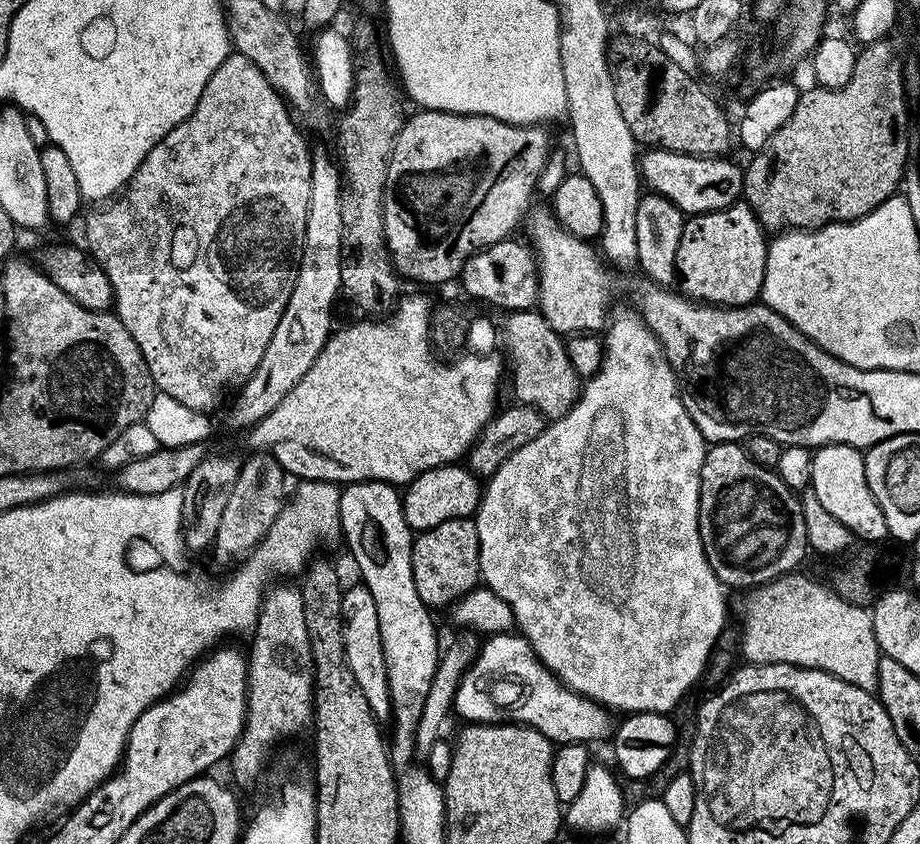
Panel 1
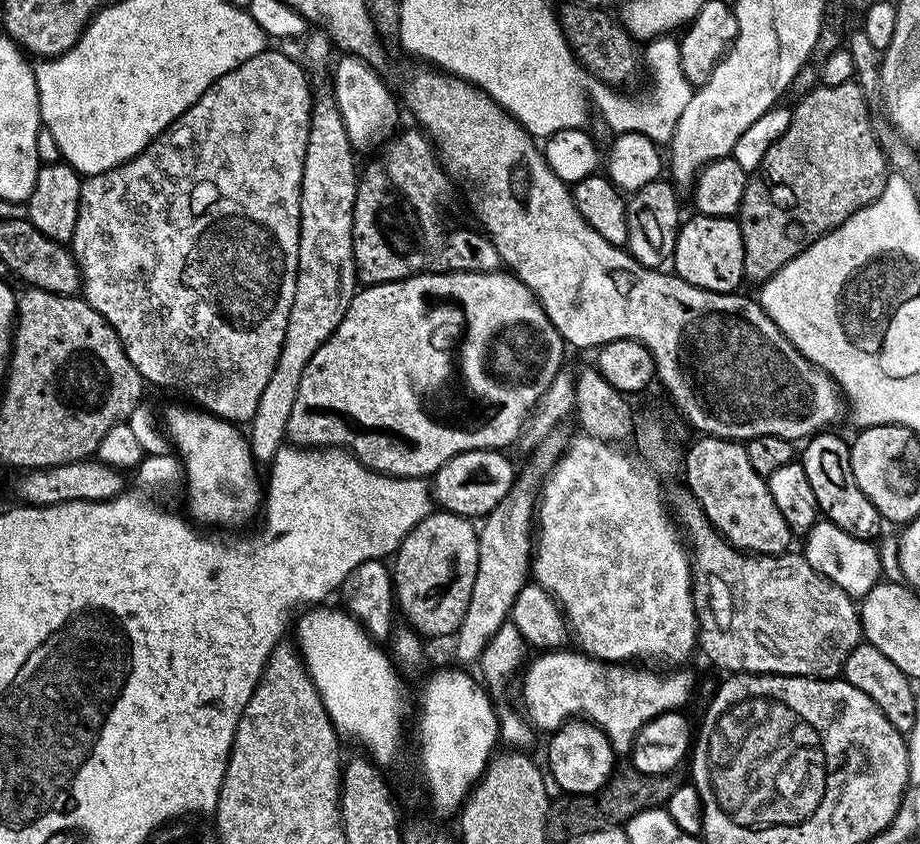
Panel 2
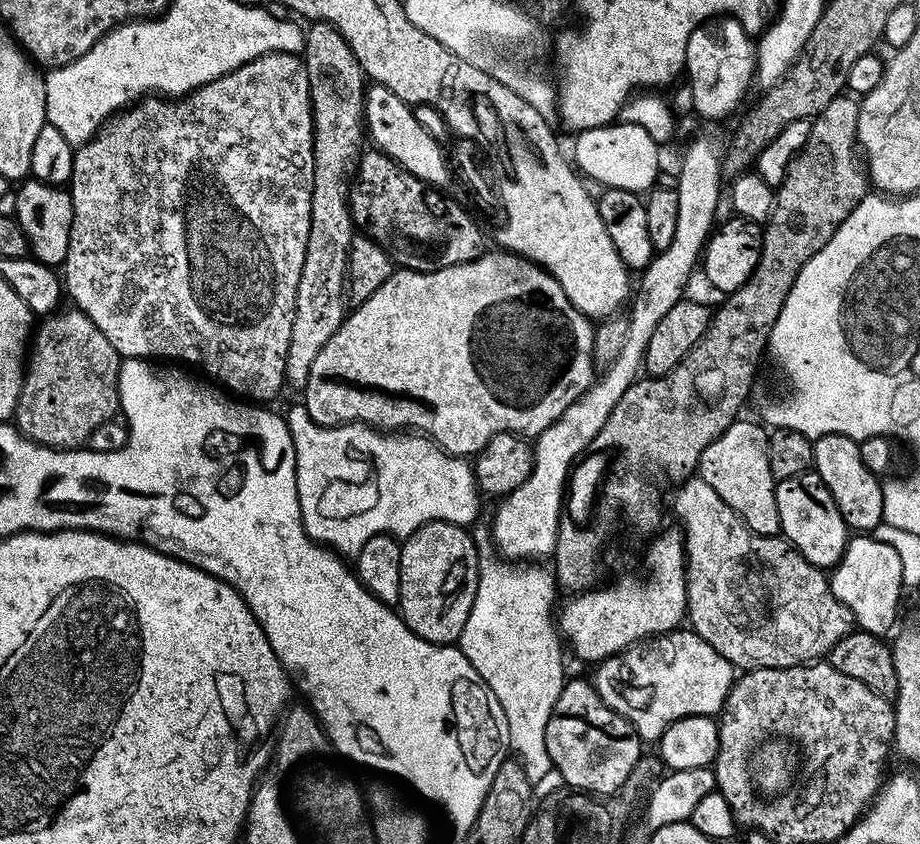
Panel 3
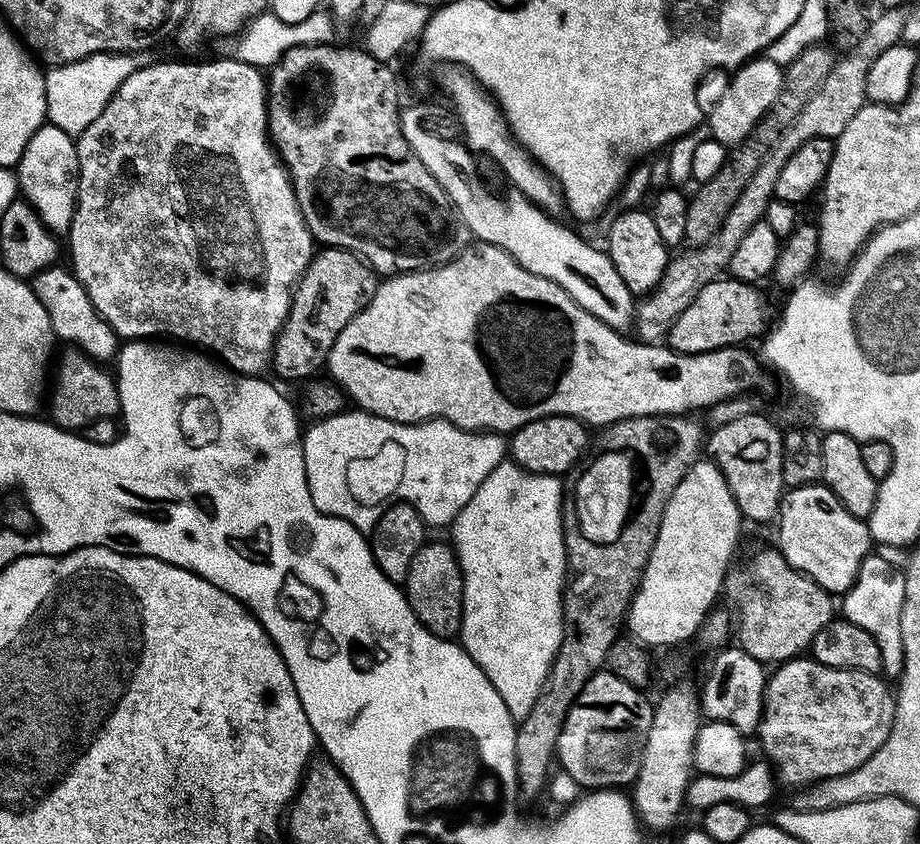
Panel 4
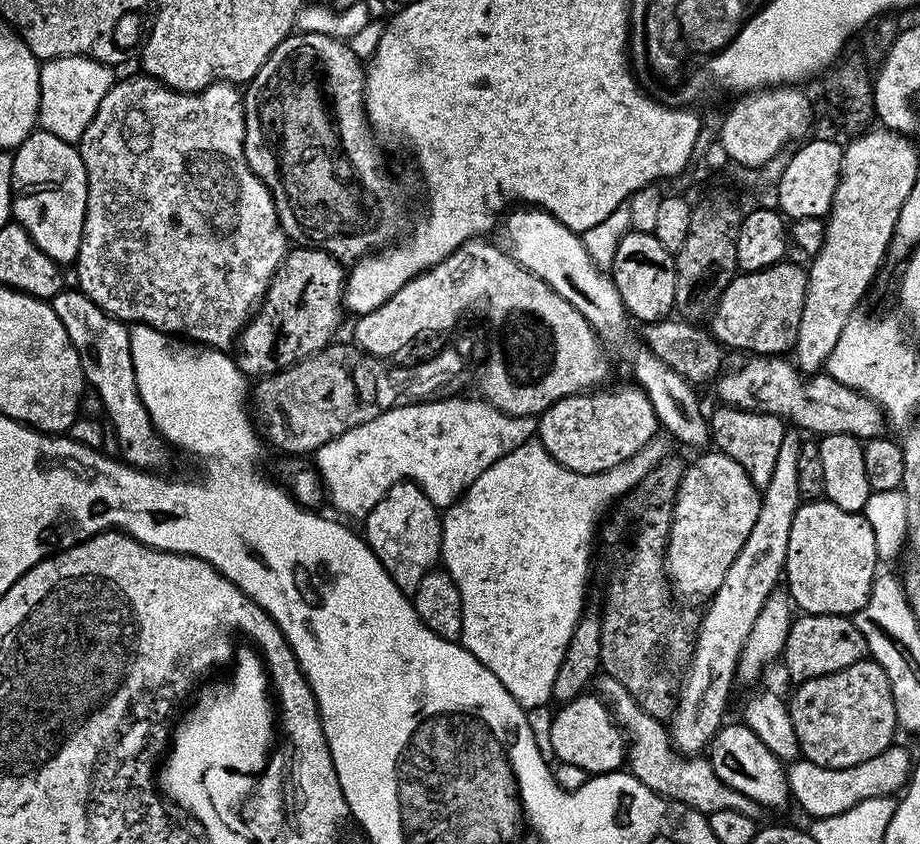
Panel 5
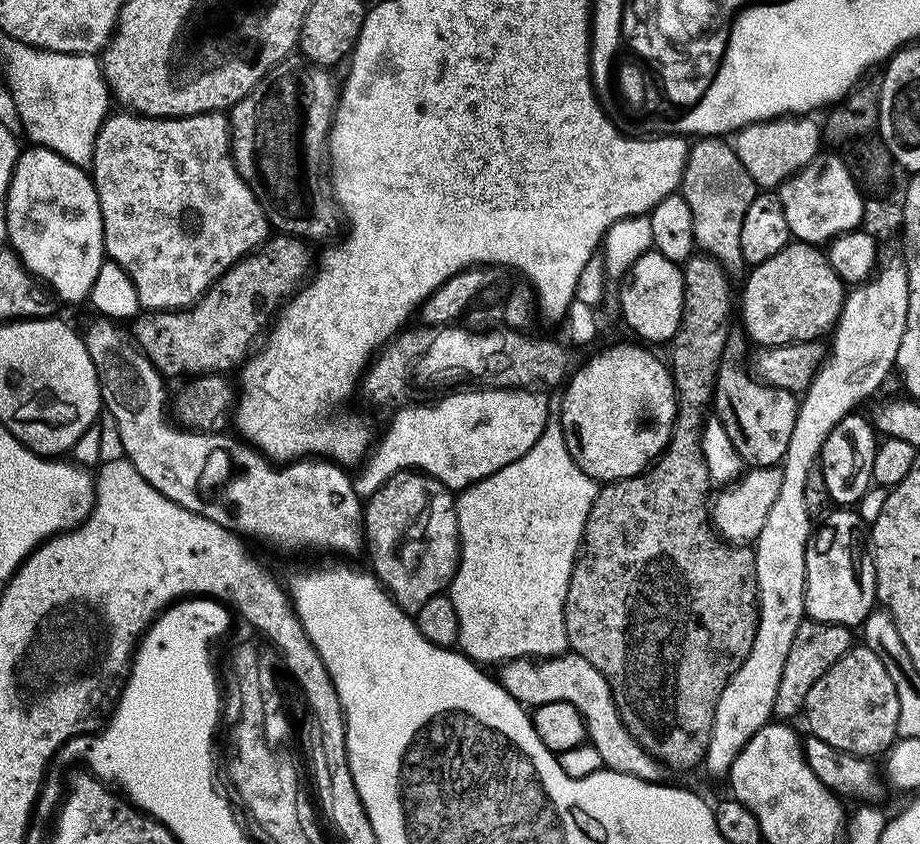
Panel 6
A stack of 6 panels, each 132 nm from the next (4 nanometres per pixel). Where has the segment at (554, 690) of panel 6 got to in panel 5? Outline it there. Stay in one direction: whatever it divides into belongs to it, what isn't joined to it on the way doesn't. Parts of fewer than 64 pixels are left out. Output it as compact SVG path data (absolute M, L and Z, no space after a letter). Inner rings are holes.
M604 674L599 680L599 695L611 708L616 723L626 737L627 771L631 772L634 778L638 778L638 782L668 800L676 800L679 804L685 804L705 814L714 810L738 810L738 814L746 814L746 818L754 818L757 821L761 819L760 804L754 802L754 798L746 798L742 790L726 786L726 782L722 782L722 778L714 774L711 759L700 754L677 752L665 721L646 714L646 710L638 706L635 698L614 677Z

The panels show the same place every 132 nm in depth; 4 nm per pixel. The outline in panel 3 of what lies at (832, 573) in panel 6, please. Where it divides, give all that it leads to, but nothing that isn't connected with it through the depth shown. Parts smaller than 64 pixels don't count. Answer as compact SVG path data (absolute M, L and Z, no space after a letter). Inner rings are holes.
M813 470L779 481L776 486L776 501L784 539L789 540L802 554L802 558L806 558L806 562L810 562L815 568L835 568L844 556L850 529L820 475Z

